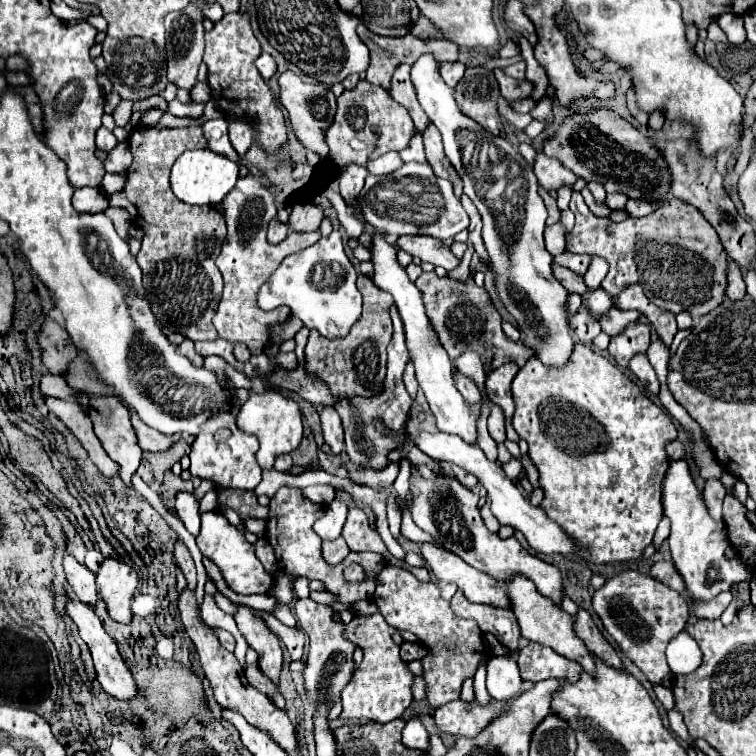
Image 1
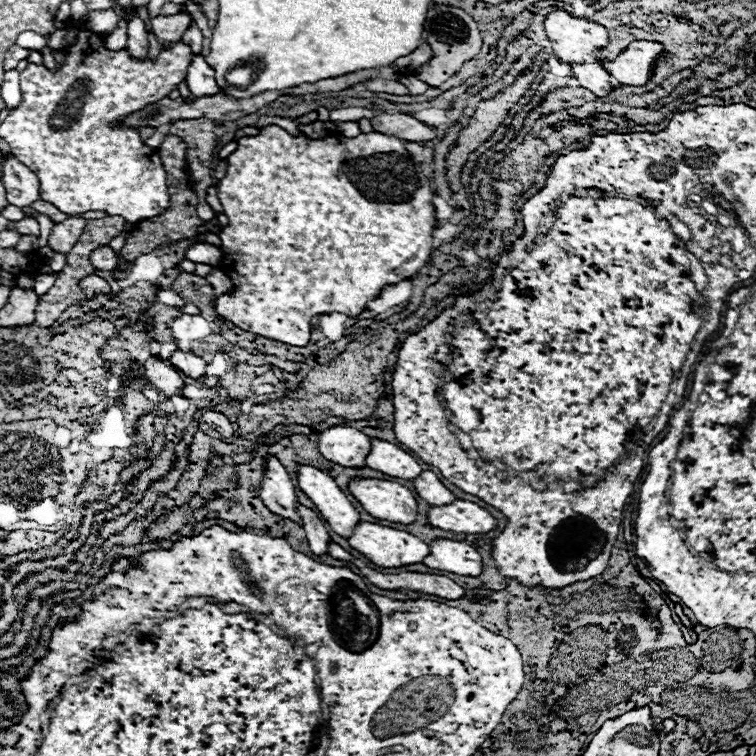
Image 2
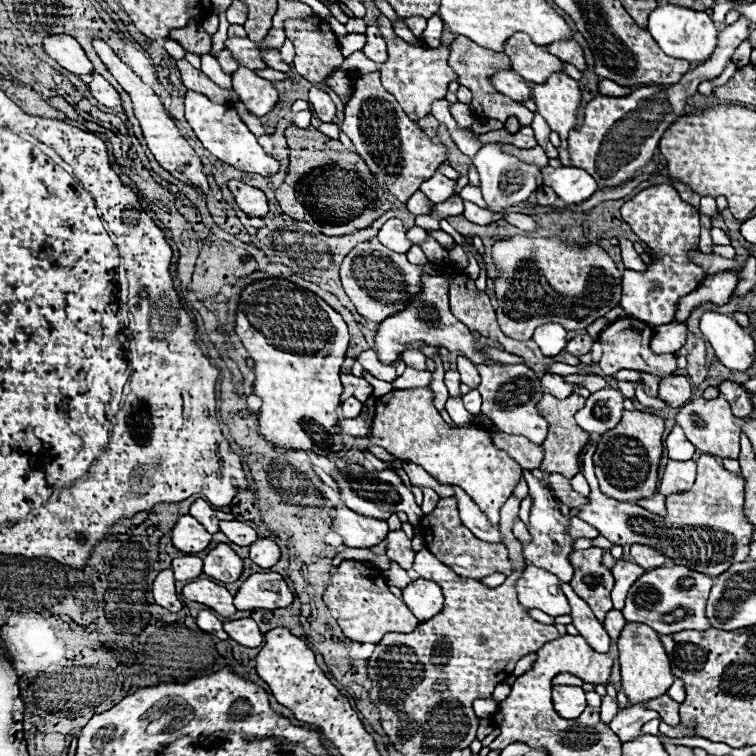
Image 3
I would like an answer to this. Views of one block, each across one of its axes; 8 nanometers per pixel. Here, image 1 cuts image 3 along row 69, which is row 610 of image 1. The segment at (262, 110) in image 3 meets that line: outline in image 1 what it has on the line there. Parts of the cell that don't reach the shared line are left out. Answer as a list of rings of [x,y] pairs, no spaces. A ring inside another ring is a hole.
[[[238,608],[234,620],[238,624],[238,630],[246,638],[248,646],[258,652],[258,666],[260,666],[260,670],[264,672],[264,676],[268,676],[274,682],[274,686],[278,686],[280,670],[282,670],[280,640],[248,608]]]

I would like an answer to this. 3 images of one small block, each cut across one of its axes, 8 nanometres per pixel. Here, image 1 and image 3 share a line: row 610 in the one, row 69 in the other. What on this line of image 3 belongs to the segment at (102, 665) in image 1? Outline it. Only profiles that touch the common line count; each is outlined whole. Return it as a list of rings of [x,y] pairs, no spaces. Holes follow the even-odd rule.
[[[56,34],[44,38],[44,50],[52,56],[60,66],[70,70],[76,76],[90,76],[94,74],[94,66],[84,54],[82,46],[68,34]]]

